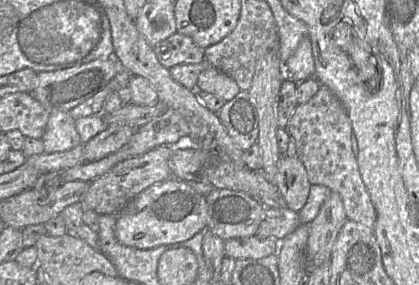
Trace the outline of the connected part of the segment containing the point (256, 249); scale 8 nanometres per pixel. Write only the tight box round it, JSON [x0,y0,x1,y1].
[224,236,278,260]

